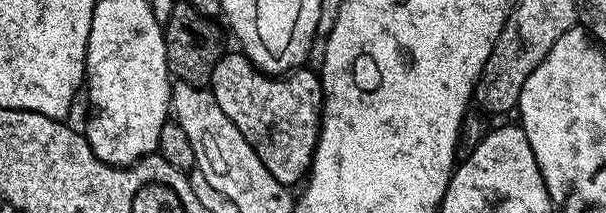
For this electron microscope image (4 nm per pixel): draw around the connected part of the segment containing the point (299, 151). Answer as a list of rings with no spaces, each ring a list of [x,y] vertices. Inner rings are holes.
[[[226,52],[216,68],[212,68],[208,83],[216,104],[220,104],[224,116],[240,128],[244,140],[252,144],[252,152],[260,156],[260,164],[264,164],[280,184],[291,188],[297,187],[309,175],[318,143],[322,80],[315,71],[313,74],[306,69],[271,76],[256,69],[245,54]]]

